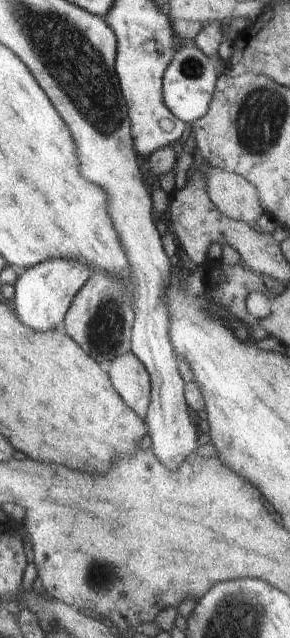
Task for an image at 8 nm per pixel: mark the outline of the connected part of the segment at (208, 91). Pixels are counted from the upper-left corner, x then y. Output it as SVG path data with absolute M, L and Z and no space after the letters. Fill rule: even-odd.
M193 39L182 40L181 47L175 52L174 58L163 74L163 97L170 112L188 125L204 116L214 94L217 76L213 60L196 46L195 41Z

